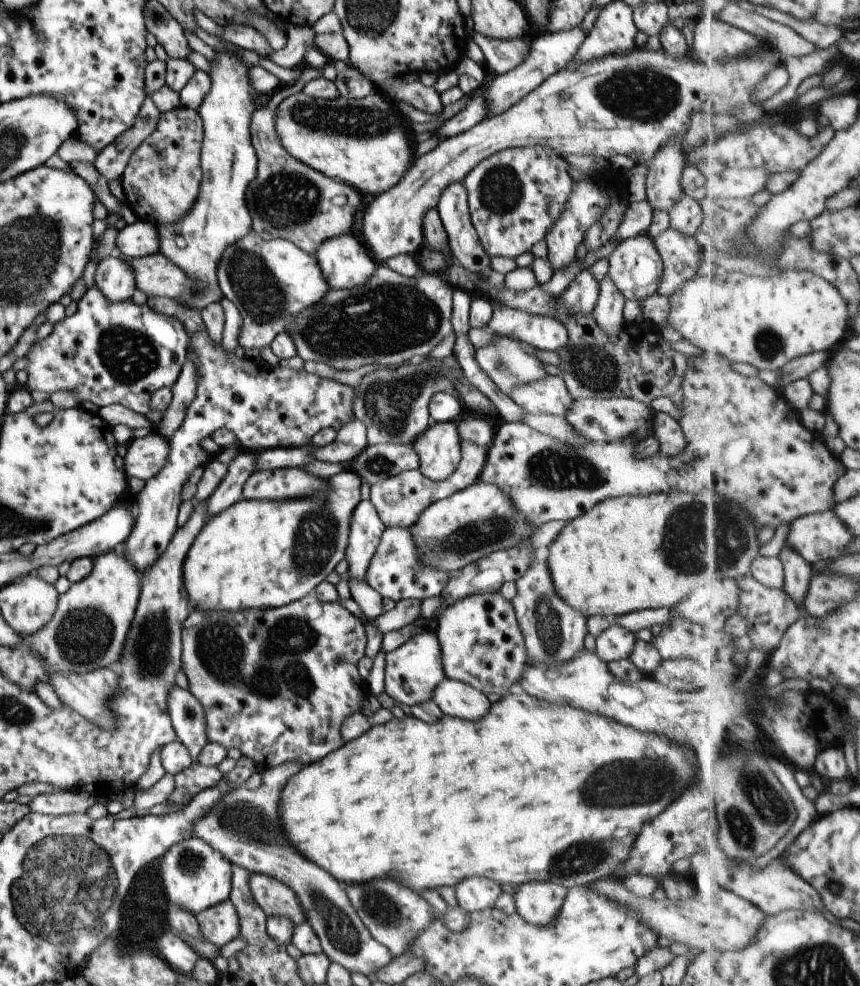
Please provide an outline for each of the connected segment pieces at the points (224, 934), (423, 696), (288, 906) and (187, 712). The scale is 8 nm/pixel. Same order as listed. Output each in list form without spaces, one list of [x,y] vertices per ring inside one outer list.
[[[229,899],[196,913],[195,918],[200,935],[218,947],[226,945],[239,936],[237,911]]]
[[[428,630],[412,636],[406,644],[385,654],[385,692],[410,707],[432,699],[437,685],[445,680],[443,655],[436,630]]]
[[[252,873],[249,877],[249,888],[254,901],[267,917],[287,917],[293,925],[306,921],[294,892],[276,878]]]
[[[175,685],[169,693],[167,714],[173,725],[175,736],[190,757],[197,760],[207,738],[207,723],[200,702],[188,691]]]

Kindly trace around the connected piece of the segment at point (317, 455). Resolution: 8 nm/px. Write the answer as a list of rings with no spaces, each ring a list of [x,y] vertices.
[[[352,417],[336,432],[335,442],[314,444],[309,456],[324,463],[346,465],[368,446],[367,427],[358,418]]]

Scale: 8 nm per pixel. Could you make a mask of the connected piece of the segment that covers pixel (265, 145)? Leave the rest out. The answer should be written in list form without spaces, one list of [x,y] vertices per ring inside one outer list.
[[[305,66],[296,83],[281,85],[272,93],[268,106],[254,112],[250,124],[251,142],[257,155],[257,176],[246,190],[251,228],[262,239],[285,239],[310,255],[314,255],[327,239],[353,232],[354,218],[362,202],[353,187],[293,158],[282,146],[275,128],[280,104],[301,92],[310,80],[321,77],[321,70]]]

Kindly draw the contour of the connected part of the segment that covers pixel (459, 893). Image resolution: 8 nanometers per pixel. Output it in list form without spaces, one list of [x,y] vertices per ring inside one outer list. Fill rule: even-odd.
[[[467,877],[454,886],[458,905],[466,913],[475,913],[495,907],[500,896],[500,884],[485,877]]]

